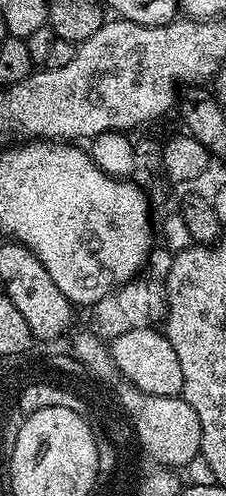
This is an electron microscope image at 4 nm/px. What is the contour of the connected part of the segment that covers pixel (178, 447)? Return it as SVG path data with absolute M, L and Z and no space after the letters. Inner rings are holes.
M118 380L114 386L114 394L122 405L121 413L133 430L137 445L148 457L162 468L184 468L193 458L202 452L202 429L200 416L196 416L196 408L179 396L152 396L148 392L140 392L131 382Z

